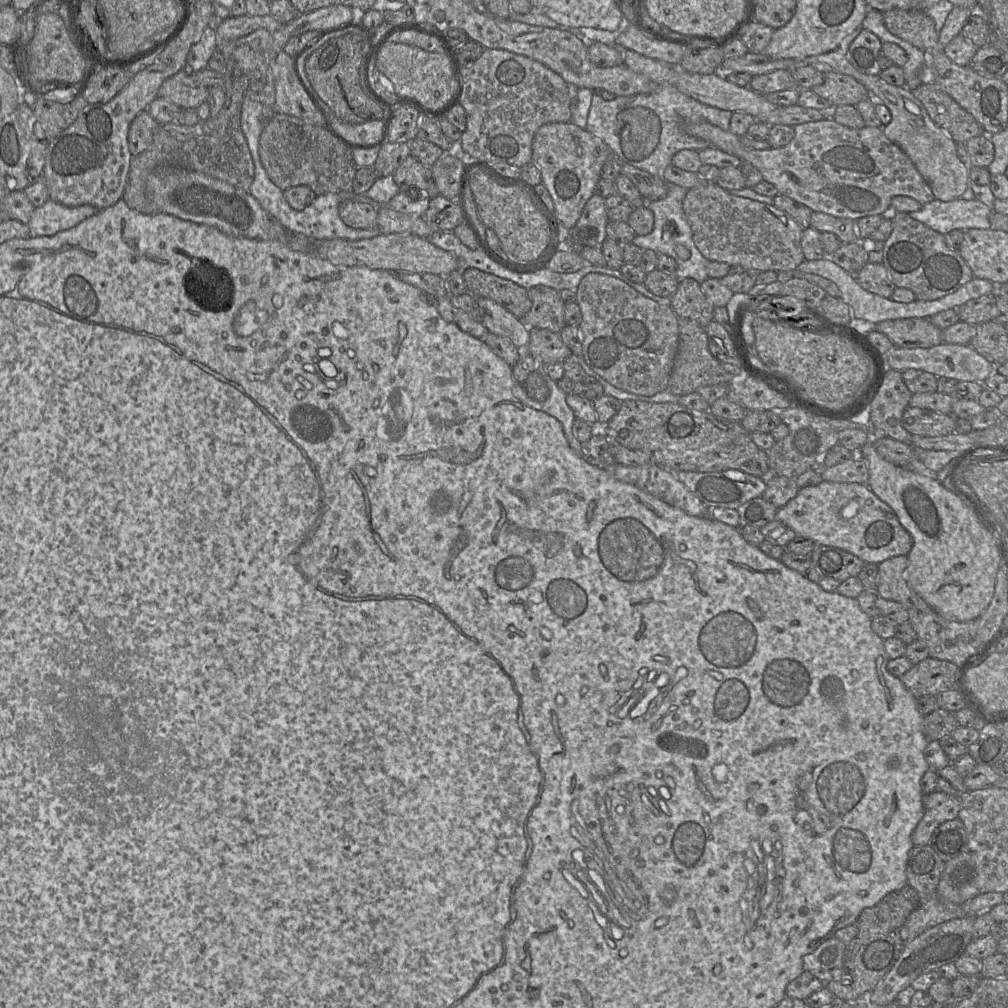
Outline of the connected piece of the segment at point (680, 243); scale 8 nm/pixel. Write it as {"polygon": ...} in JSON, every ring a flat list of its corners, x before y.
{"polygon":[[672,183,667,184,668,192,664,198,646,202,646,206,654,214,653,230,647,235,636,235,632,240,632,244,642,249,653,250,657,254,668,255,677,263,675,276,679,280,692,278,701,284,709,278,707,274,707,265,710,261,707,260,695,246,690,224,682,208,683,200,688,189]]}

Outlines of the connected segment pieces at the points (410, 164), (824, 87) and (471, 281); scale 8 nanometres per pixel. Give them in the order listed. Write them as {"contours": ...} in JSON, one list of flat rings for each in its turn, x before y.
{"contours":[[[413,156,405,159,392,176,400,189,399,192,416,189,430,199,440,195,431,167,423,165]],[[835,71,824,72,823,82,813,86,811,90,835,106,856,106,868,97,868,90,864,85,851,76]],[[468,268,462,275,469,293,495,301,518,319,523,319,531,309,528,290,510,280,476,268]]]}

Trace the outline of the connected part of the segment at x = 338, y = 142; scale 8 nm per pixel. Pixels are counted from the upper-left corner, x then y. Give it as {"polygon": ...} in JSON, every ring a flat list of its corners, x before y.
{"polygon":[[275,113,265,123,258,152,268,177,282,191,301,185,308,186,317,196,351,191,358,169,352,147,329,127,319,127,284,113]]}

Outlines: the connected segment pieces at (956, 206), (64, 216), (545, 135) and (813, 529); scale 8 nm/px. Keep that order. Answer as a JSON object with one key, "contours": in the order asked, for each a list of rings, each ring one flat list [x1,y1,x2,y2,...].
{"contours":[[[934,199,909,216,932,230,946,235,952,230,990,229,990,216,994,211,977,199,940,201]],[[48,199,42,206,34,209,27,225,29,227,31,237,53,236,59,232,73,228,85,219,96,214,97,211,99,210,91,205,68,207]],[[571,121,548,123,536,131,531,162,539,168,542,184,552,198,564,240,567,239,567,231,576,225,586,202,596,192,603,165,613,158,616,155,601,138]],[[822,481,815,486,800,488,793,499,778,509,776,520,791,528,796,536,812,540,816,545,840,548,865,563,879,564,894,556,907,556,913,546,912,536,901,525,894,510,879,499,867,484]]]}

